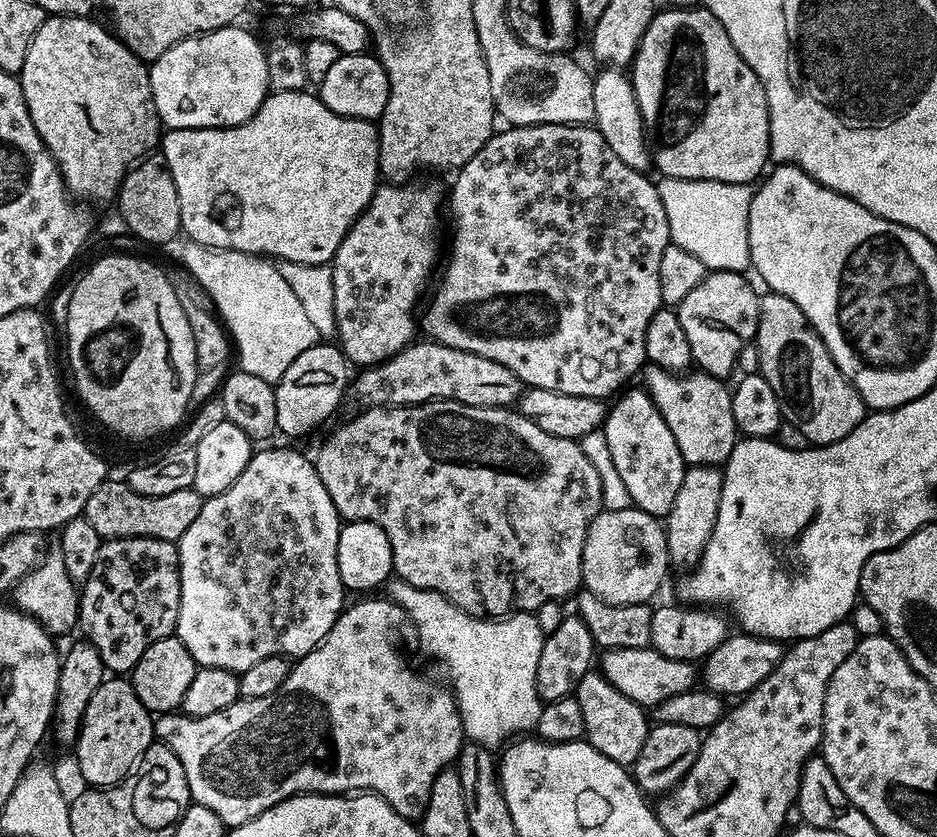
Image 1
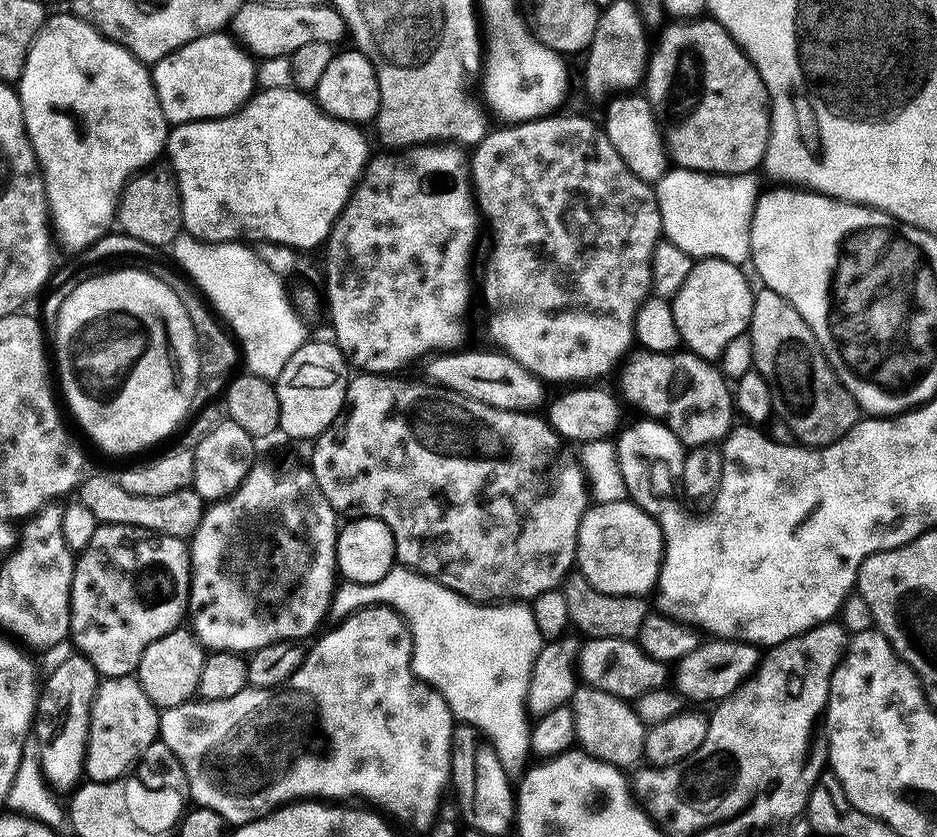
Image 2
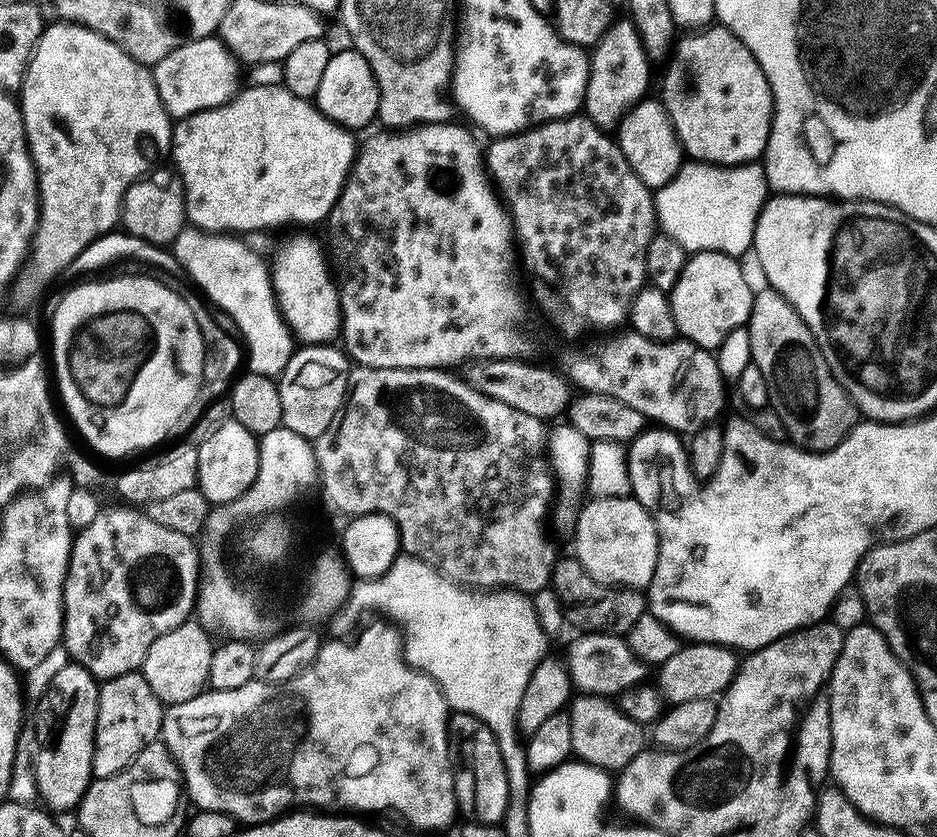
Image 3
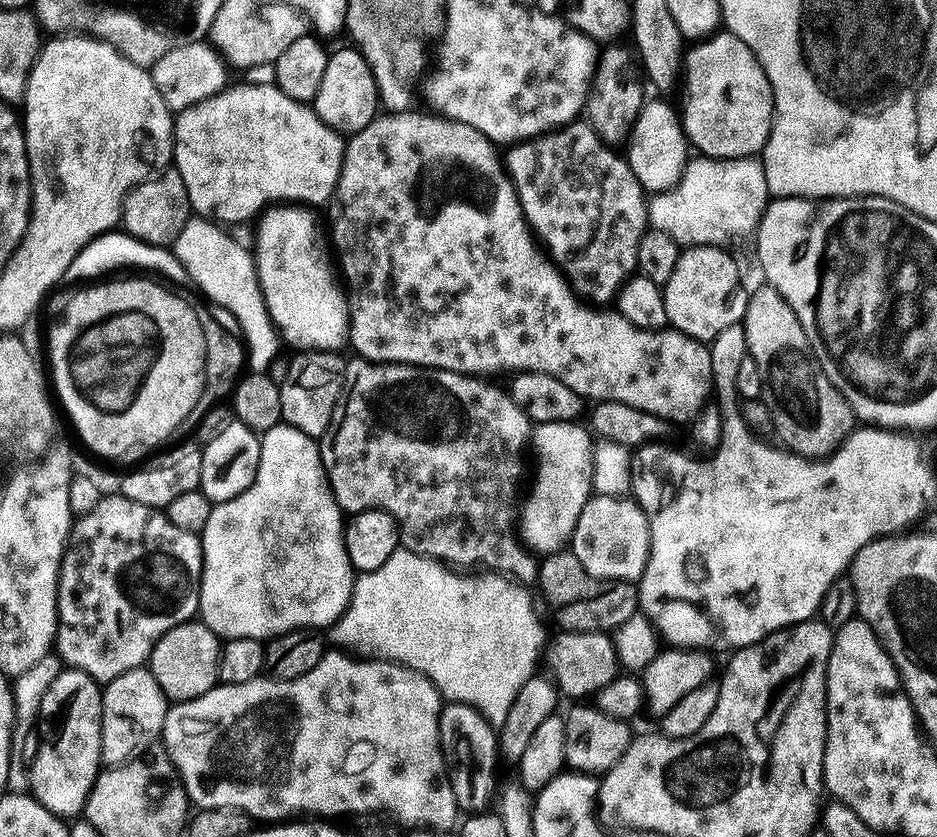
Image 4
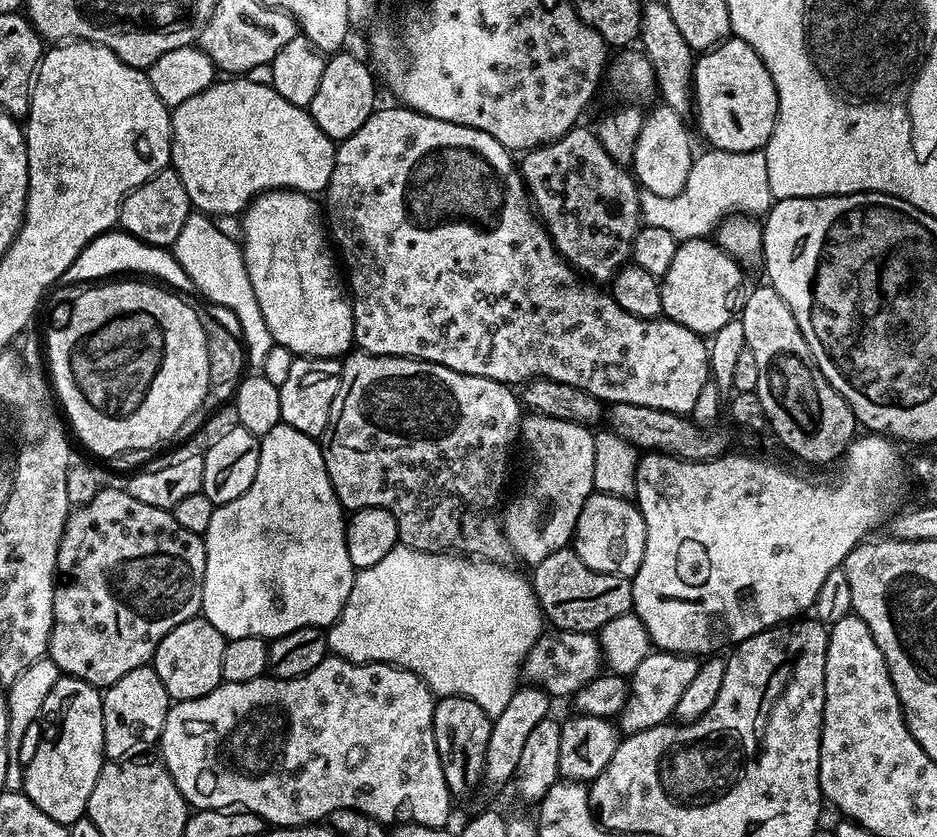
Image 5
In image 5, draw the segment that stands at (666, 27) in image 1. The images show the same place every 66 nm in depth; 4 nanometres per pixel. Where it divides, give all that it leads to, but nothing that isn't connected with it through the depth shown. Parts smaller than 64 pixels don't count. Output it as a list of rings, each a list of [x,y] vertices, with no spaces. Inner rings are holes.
[[[721,40],[716,47],[701,51],[695,57],[692,65],[692,94],[696,124],[713,149],[758,151],[767,144],[776,125],[780,91],[774,86],[774,78],[770,78],[770,70],[766,70],[762,58],[758,58],[756,51],[745,40]]]

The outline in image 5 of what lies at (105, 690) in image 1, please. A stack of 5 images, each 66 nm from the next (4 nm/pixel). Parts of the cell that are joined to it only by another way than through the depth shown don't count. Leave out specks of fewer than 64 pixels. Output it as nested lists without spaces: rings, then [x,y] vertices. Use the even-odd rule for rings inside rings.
[[[145,666],[122,674],[118,682],[103,689],[104,705],[102,722],[104,723],[104,755],[108,760],[123,760],[133,754],[140,754],[143,748],[157,743],[168,717],[170,701],[162,678],[158,678],[156,669]]]

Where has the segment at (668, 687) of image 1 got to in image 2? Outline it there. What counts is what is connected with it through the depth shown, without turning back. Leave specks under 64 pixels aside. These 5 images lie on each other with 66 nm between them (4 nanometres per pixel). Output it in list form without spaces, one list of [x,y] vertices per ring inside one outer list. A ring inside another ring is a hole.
[[[588,638],[580,645],[578,676],[584,684],[594,686],[598,690],[606,690],[606,694],[614,694],[623,700],[635,702],[651,691],[665,687],[670,680],[670,668],[665,661],[650,658],[650,654],[646,654],[636,640]]]

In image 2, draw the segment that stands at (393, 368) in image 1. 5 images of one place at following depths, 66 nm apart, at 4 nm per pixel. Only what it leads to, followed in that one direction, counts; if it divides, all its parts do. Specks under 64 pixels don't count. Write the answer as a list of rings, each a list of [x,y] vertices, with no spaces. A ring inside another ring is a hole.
[[[444,350],[427,361],[424,372],[433,385],[457,392],[466,398],[474,398],[486,406],[494,406],[511,412],[532,412],[540,403],[543,405],[545,381],[535,376],[526,366],[514,362],[506,353],[464,352],[465,350]]]

